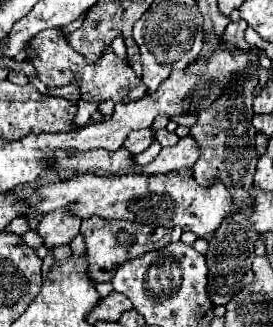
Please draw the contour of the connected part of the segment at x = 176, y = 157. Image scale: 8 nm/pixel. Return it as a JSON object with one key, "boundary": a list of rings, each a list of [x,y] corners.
{"boundary":[[[188,135],[188,137],[180,139],[178,145],[164,147],[160,151],[160,155],[152,163],[138,167],[138,171],[146,173],[146,175],[158,175],[158,173],[170,173],[170,171],[184,171],[184,169],[190,169],[196,163],[198,157],[200,157],[198,145]]]}

